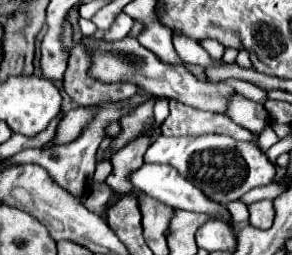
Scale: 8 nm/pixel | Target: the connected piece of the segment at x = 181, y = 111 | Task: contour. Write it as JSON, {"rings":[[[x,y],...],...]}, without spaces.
{"rings":[[[176,99],[170,101],[170,115],[162,125],[162,133],[168,137],[180,135],[200,135],[200,133],[224,133],[238,141],[256,141],[258,135],[244,131],[226,115],[216,115],[212,111],[200,111],[190,105],[184,105]]]}

